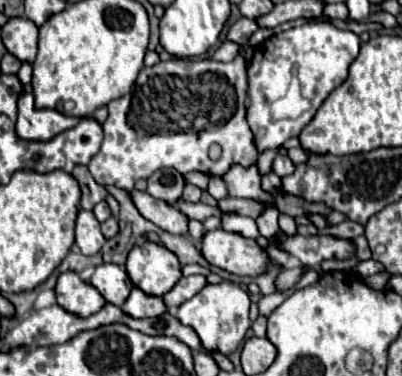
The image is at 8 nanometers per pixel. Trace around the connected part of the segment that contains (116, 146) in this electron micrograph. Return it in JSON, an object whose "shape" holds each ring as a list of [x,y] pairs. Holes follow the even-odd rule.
{"shape":[[[299,18],[273,29],[259,28],[242,46],[239,55],[229,63],[215,59],[171,59],[153,67],[143,67],[135,85],[131,87],[131,93],[107,105],[109,117],[103,123],[103,145],[87,165],[93,179],[99,185],[115,185],[131,191],[137,179],[149,179],[159,167],[171,167],[181,175],[201,171],[217,177],[223,177],[231,165],[251,167],[259,153],[253,131],[245,121],[247,69],[243,55],[248,47],[261,45],[275,33],[309,22],[310,19]],[[189,113],[191,127],[185,125]],[[213,143],[221,145],[221,157],[217,161],[211,161],[207,155]]]}

